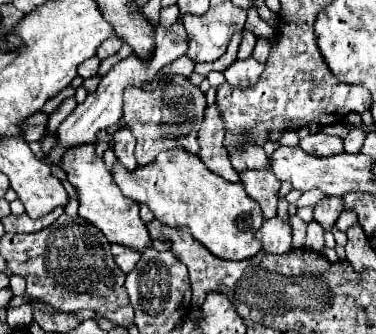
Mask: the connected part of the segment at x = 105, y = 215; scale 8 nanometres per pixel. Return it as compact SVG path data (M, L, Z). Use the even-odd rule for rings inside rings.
M96 143L76 145L68 149L66 155L58 163L66 171L68 181L78 191L78 201L80 201L78 215L90 221L92 225L96 225L108 237L110 243L118 243L118 245L132 247L136 251L144 251L144 247L150 245L150 237L148 237L146 223L138 215L140 207L136 201L120 193L120 187L112 181L112 173L106 169L102 157L98 157L94 149L96 149Z

